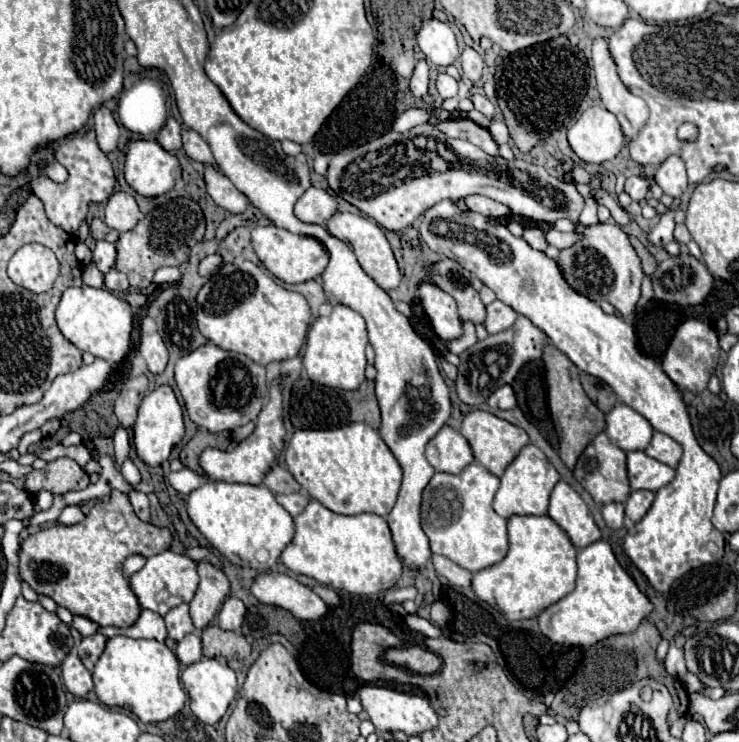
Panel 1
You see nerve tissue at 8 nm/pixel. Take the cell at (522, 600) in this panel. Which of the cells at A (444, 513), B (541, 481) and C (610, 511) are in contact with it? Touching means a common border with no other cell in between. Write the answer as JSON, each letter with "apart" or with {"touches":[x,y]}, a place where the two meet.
{"A":{"touches":[506,552]},"B":{"touches":[526,514]},"C":"apart"}

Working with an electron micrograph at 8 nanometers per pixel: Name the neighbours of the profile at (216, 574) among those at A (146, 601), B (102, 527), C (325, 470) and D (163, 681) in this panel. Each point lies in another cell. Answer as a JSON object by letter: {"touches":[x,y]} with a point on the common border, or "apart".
{"A":{"touches":[198,582]},"B":"apart","C":"apart","D":"apart"}

